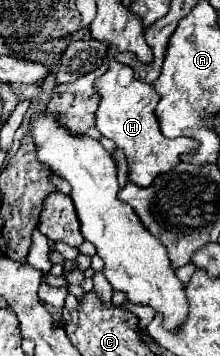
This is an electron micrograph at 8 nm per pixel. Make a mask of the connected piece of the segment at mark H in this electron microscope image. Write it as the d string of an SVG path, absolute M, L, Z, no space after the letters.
M109 46L109 68L97 80L99 108L97 108L97 128L105 138L111 138L115 146L119 146L129 162L129 178L139 186L149 186L153 178L161 172L175 168L181 154L195 150L197 140L193 138L165 138L159 130L159 118L155 114L155 106L159 102L159 94L153 84L141 82L133 76L133 70L115 60L119 50Z

